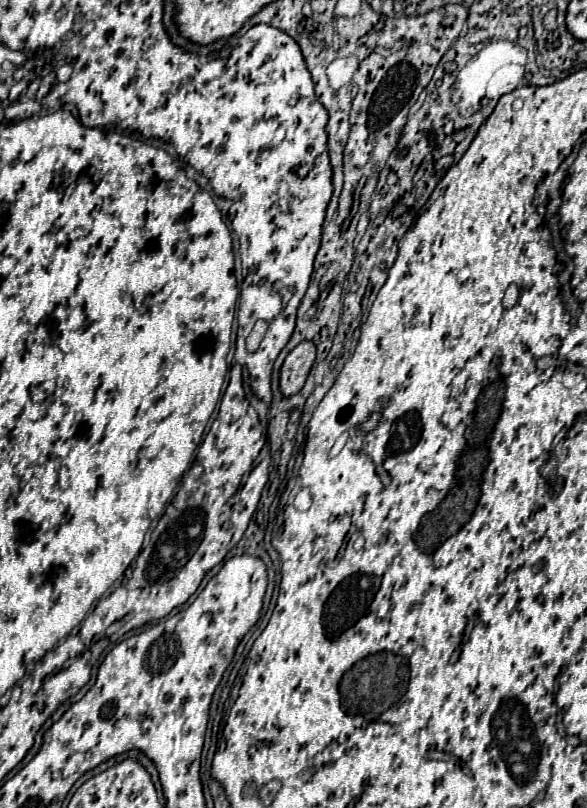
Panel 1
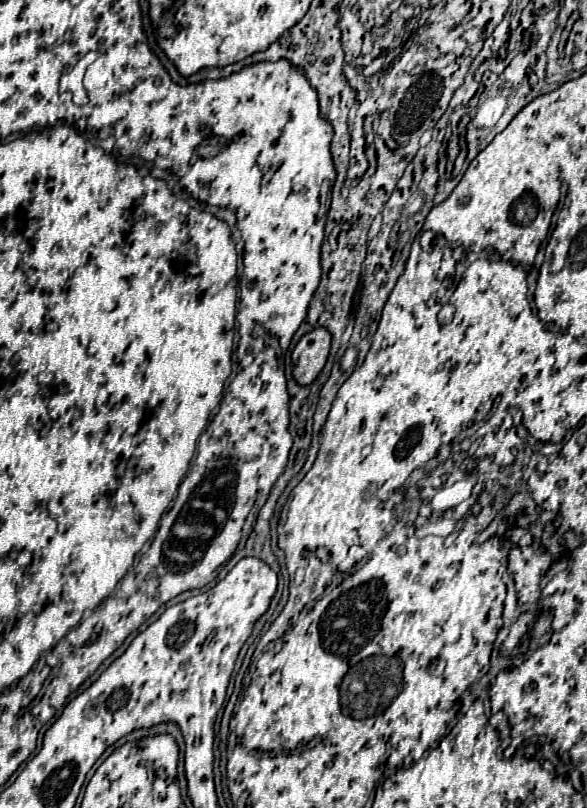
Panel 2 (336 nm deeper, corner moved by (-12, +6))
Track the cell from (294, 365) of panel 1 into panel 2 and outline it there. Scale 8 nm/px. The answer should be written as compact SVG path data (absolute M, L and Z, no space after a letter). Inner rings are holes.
M314 328L304 334L292 352L292 374L298 384L312 384L326 364L330 352L330 332L326 328Z

